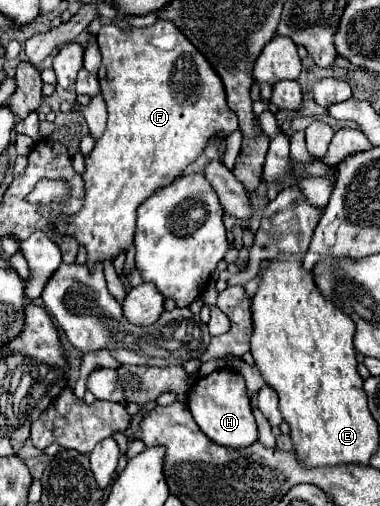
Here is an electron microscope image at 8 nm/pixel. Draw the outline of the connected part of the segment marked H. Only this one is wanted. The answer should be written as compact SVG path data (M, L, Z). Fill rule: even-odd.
M221 368L209 376L201 376L187 394L187 408L201 428L201 432L215 444L229 448L243 448L257 440L257 424L251 412L251 402L247 396L245 380L239 372Z

